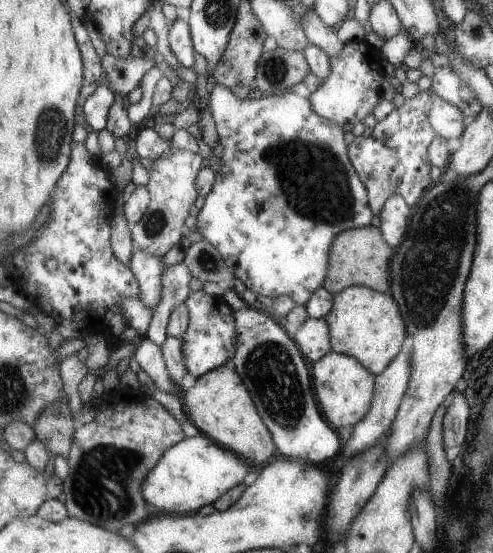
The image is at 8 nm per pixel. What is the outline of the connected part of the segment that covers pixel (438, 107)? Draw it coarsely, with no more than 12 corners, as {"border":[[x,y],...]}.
{"border":[[437,98],[430,115],[444,138],[460,138],[464,112]]}

